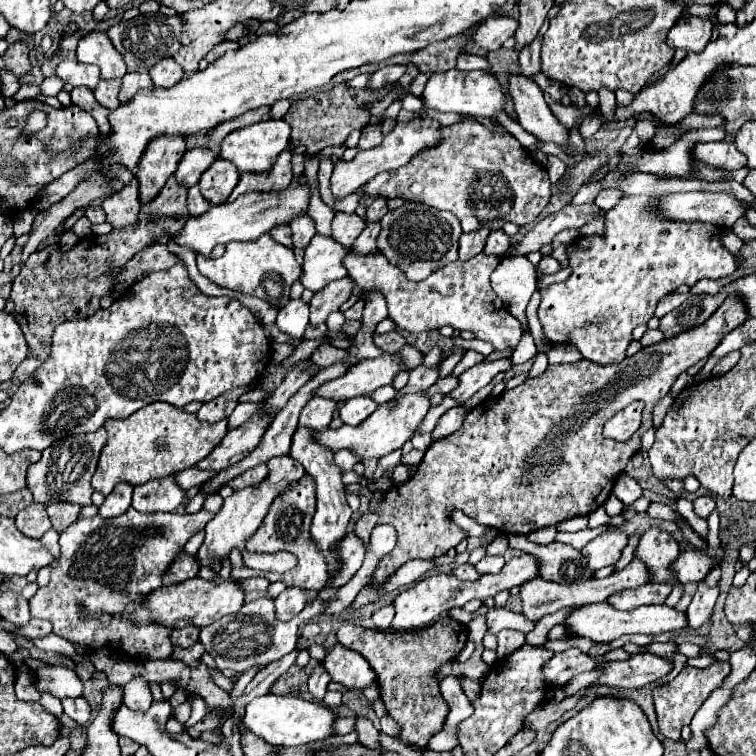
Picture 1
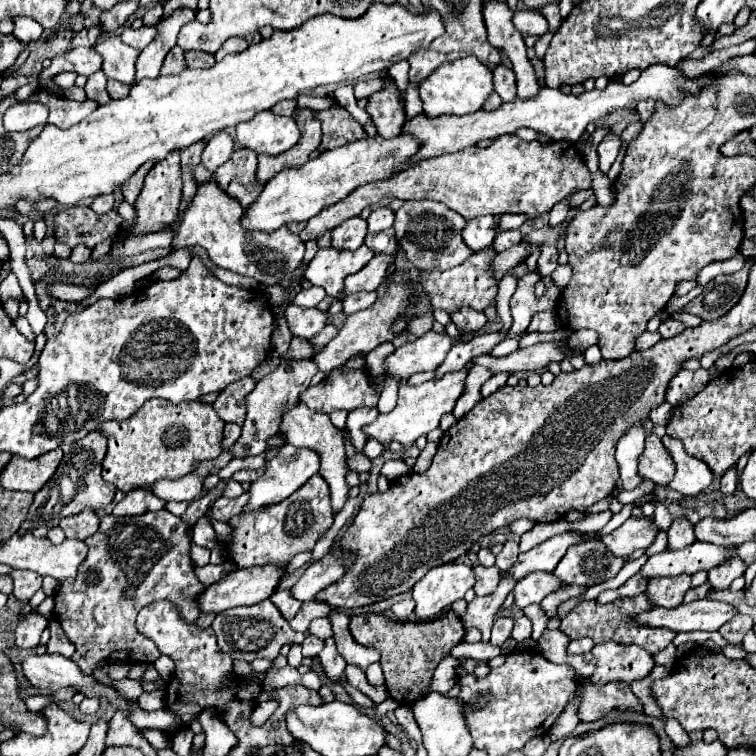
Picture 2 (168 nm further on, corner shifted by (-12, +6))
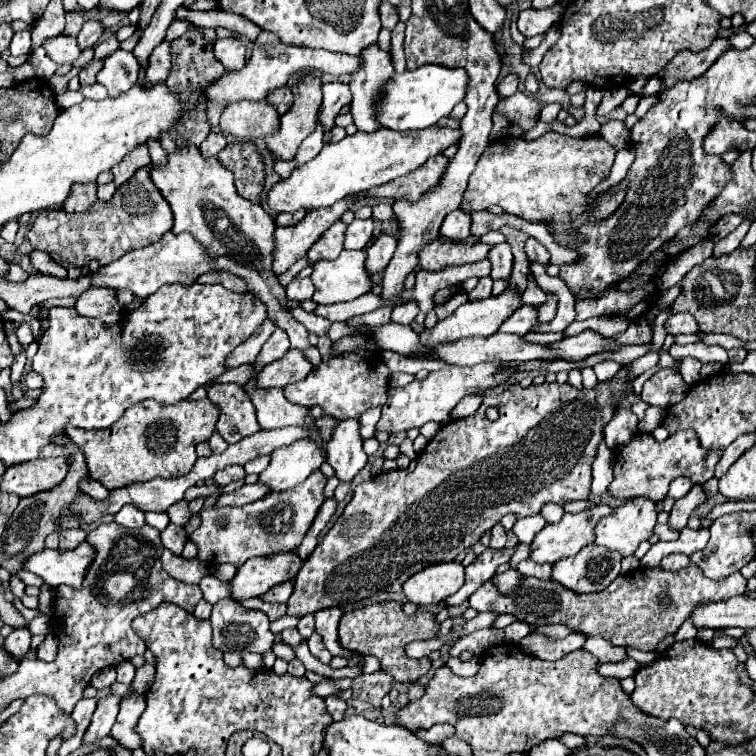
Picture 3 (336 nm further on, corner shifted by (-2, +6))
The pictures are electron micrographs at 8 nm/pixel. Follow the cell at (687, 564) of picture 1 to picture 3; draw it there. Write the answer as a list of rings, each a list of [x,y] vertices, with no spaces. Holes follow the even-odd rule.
[[[506,570],[504,574],[492,576],[492,582],[496,584],[496,588],[498,588],[502,594],[508,594],[510,590],[514,590],[516,586],[522,584],[522,574],[520,574],[518,570]]]

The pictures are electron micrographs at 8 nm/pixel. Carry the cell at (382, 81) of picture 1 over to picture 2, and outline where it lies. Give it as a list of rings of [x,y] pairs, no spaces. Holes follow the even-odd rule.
[[[374,78],[374,80],[360,80],[354,84],[354,96],[356,100],[362,100],[362,98],[368,98],[372,96],[374,92],[378,92],[382,88],[382,80],[380,78]]]

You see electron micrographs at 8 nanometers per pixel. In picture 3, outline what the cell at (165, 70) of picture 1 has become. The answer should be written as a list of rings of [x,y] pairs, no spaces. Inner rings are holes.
[[[164,40],[158,48],[154,48],[154,52],[150,54],[150,62],[148,62],[148,70],[146,70],[146,78],[156,84],[158,80],[166,80],[170,74],[170,42]]]

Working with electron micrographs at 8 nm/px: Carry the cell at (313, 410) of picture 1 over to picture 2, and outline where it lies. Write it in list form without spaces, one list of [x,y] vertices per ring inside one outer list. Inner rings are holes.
[[[336,368],[326,382],[310,386],[300,400],[312,408],[330,414],[332,410],[352,412],[356,408],[374,408],[380,394],[370,386],[370,376],[366,368],[342,370]]]

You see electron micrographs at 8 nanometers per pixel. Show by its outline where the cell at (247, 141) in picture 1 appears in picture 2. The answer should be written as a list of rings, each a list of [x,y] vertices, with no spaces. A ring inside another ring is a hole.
[[[258,112],[252,120],[246,120],[244,124],[236,126],[236,140],[242,148],[250,148],[256,154],[282,154],[286,150],[290,150],[300,138],[300,130],[294,122],[294,118],[286,118],[286,116],[276,116],[272,112]]]

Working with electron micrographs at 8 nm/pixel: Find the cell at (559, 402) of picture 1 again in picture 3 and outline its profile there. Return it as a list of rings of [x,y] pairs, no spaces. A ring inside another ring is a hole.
[[[622,366],[612,380],[598,382],[590,390],[578,390],[568,382],[544,382],[532,384],[530,388],[512,384],[502,394],[484,396],[476,414],[442,426],[410,472],[400,468],[382,472],[356,486],[342,516],[308,560],[302,562],[294,592],[288,600],[288,614],[304,616],[332,606],[344,608],[346,604],[358,604],[378,592],[402,592],[406,578],[426,566],[452,562],[458,554],[478,542],[484,532],[492,530],[504,514],[514,514],[518,518],[536,516],[542,506],[550,502],[564,506],[574,500],[586,500],[592,484],[592,462],[598,444],[604,440],[604,426],[616,414],[618,404],[632,394],[628,370],[630,366]],[[492,404],[500,408],[500,418],[496,422],[486,418],[486,408]]]

